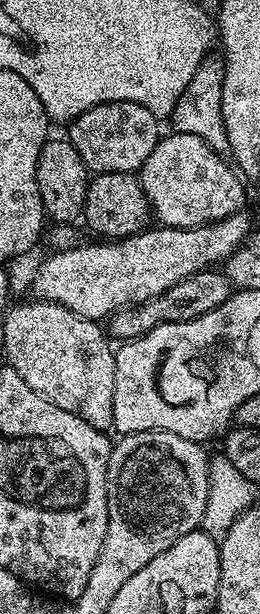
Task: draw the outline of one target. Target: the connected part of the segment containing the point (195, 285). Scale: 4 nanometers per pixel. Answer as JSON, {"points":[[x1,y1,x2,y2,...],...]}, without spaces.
{"points":[[211,267,192,275,188,279,180,279,176,287,168,287,164,295,156,295,156,299,145,301,143,305,130,305,127,309,118,309,114,313,116,319,108,319,108,333,111,338,119,337,119,342,137,341,152,327,160,323,180,323,181,321,191,321,200,315,208,315,208,311,216,311,220,303,224,303,230,298,232,284,225,272]]}

